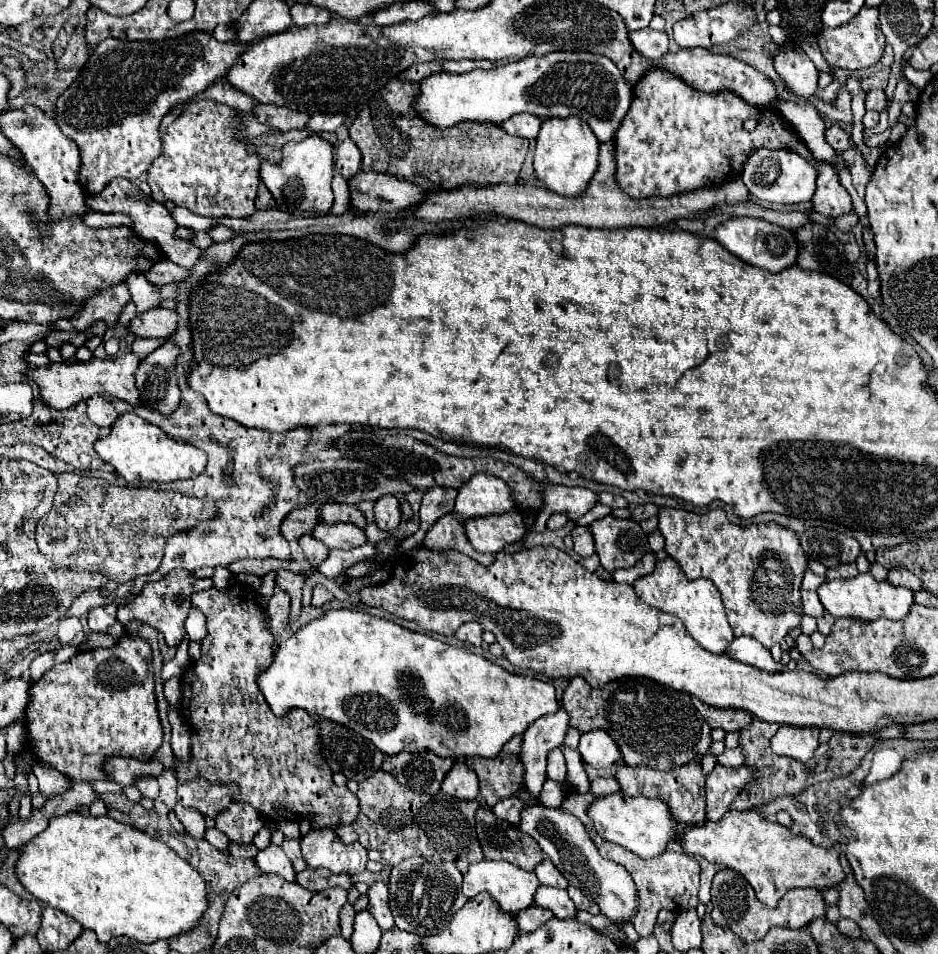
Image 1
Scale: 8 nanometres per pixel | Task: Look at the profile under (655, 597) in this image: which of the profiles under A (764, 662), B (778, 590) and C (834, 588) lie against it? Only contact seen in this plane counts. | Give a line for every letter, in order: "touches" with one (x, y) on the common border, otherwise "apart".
A: touches (728, 645)
B: touches (713, 585)
C: apart

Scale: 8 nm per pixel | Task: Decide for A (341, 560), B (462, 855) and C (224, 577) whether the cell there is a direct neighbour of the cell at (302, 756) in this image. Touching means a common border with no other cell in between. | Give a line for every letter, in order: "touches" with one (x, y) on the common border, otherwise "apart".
A: apart
B: touches (356, 815)
C: touches (222, 588)

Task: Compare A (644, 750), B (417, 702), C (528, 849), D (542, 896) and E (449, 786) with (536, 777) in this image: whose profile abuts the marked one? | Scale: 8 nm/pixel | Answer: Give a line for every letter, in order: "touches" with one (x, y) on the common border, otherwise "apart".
A: touches (566, 712)
B: touches (540, 717)
C: apart
D: apart
E: apart

